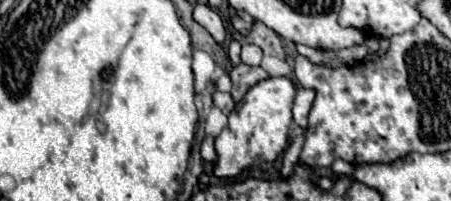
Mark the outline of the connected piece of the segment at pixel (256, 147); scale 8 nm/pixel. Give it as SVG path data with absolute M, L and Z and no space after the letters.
M271 76L257 82L243 96L241 104L229 114L227 128L215 138L215 148L219 162L215 164L215 176L231 178L241 170L249 168L257 160L273 162L289 144L289 126L291 126L291 108L295 98L295 86L285 76Z

